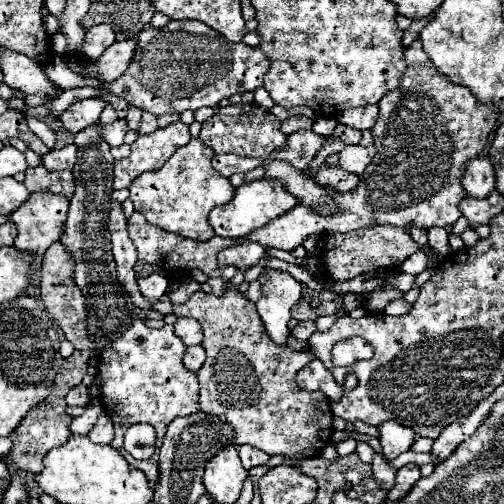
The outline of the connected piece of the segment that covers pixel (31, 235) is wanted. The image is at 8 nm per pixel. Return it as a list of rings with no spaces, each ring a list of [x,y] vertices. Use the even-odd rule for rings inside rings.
[[[30,192],[28,200],[16,208],[16,212],[10,214],[12,222],[18,226],[18,236],[14,246],[18,250],[24,252],[34,252],[38,254],[38,258],[34,260],[34,270],[40,270],[42,264],[42,256],[48,250],[48,246],[56,240],[60,240],[62,236],[62,224],[66,220],[66,212],[68,212],[68,198],[62,194],[54,194],[54,192]]]

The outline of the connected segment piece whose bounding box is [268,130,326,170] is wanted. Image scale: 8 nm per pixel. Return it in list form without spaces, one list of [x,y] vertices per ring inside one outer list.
[[[312,130],[304,132],[294,132],[286,140],[286,148],[282,152],[274,152],[268,160],[286,160],[290,162],[296,170],[304,170],[308,162],[318,154],[318,150],[326,144],[326,136],[320,136]]]

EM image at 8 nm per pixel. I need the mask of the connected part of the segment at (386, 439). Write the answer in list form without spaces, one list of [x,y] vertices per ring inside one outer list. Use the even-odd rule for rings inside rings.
[[[384,422],[378,426],[378,432],[380,432],[380,444],[384,448],[384,456],[388,460],[410,450],[410,446],[414,444],[412,428],[402,426],[398,422]]]

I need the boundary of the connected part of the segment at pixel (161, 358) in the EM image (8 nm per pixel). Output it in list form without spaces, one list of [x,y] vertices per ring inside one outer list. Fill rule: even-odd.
[[[142,320],[132,322],[132,326],[116,338],[106,350],[104,356],[98,360],[98,378],[100,378],[100,404],[104,412],[114,422],[114,440],[112,448],[118,450],[134,468],[142,470],[146,478],[156,484],[160,480],[158,470],[158,456],[150,460],[136,460],[126,454],[122,448],[124,432],[138,422],[146,422],[156,430],[156,450],[162,444],[166,426],[184,414],[192,414],[198,410],[198,380],[192,370],[188,370],[182,362],[186,346],[180,344],[180,338],[174,334],[172,326],[150,328]]]

